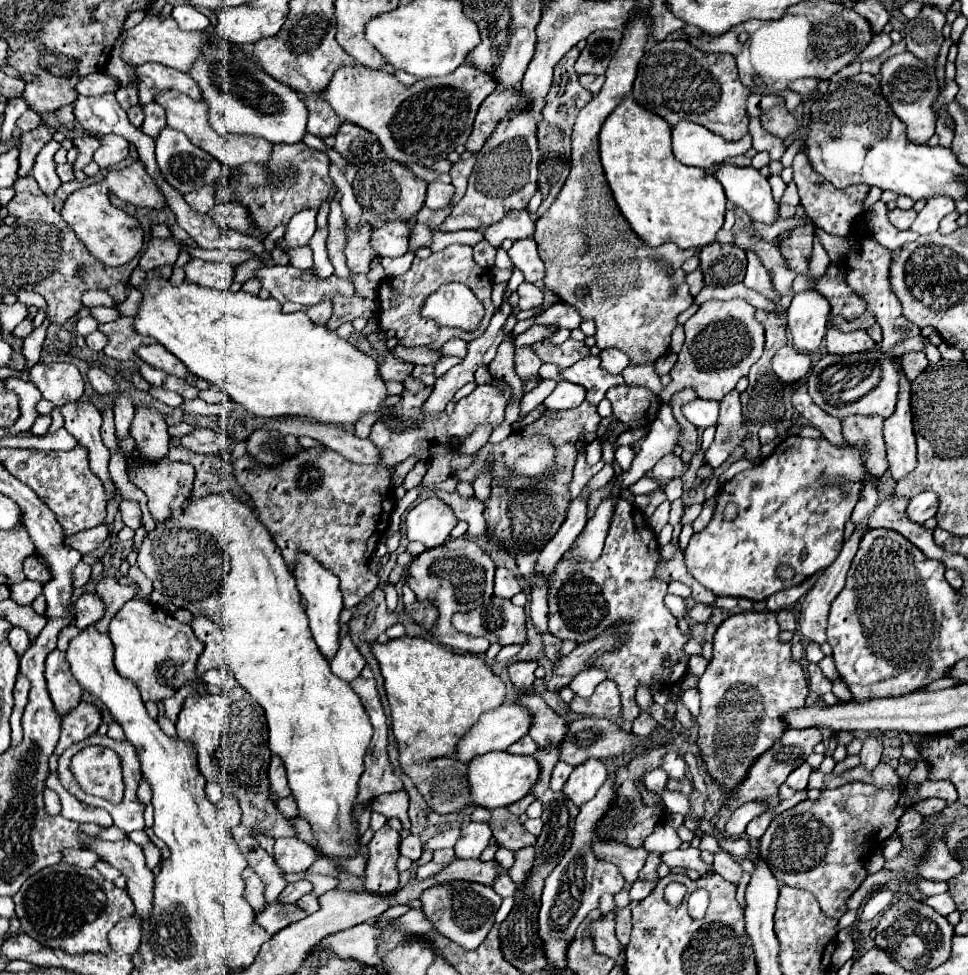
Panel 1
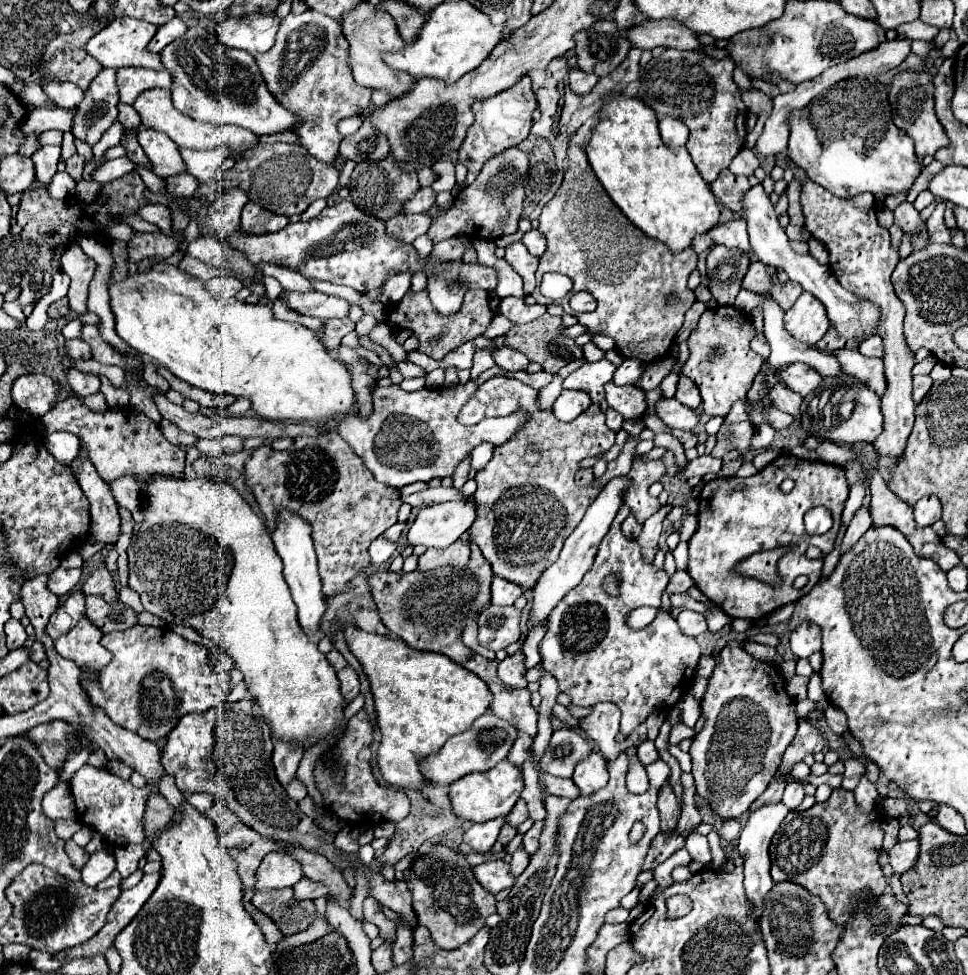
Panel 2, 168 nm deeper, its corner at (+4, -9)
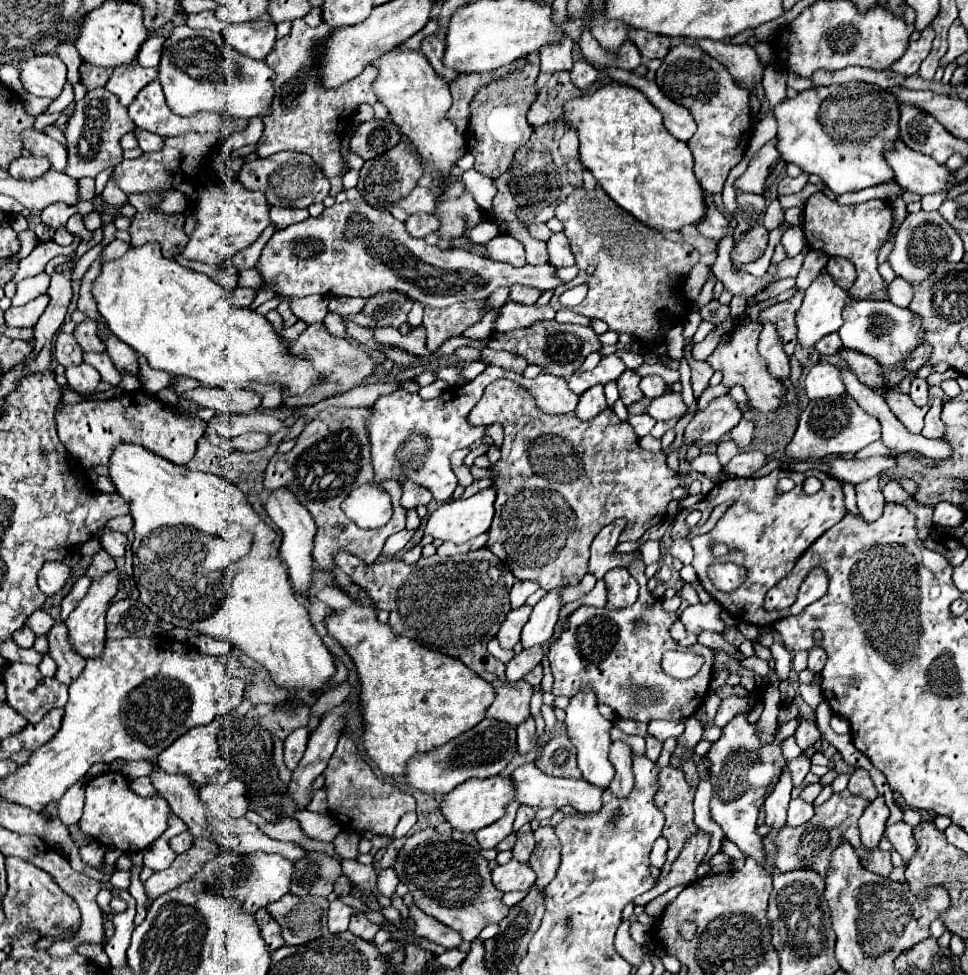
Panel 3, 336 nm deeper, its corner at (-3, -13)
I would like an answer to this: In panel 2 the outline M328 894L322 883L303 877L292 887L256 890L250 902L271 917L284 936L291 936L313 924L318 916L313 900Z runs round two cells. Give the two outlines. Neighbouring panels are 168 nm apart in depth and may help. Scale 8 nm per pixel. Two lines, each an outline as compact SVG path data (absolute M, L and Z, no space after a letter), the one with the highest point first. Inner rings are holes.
M303 877L292 888L294 897L298 901L314 900L317 897L325 897L329 894L329 890L322 883L310 881L307 877Z
M292 887L256 890L250 902L271 917L284 936L291 936L307 929L318 916L314 901L298 901L294 897Z

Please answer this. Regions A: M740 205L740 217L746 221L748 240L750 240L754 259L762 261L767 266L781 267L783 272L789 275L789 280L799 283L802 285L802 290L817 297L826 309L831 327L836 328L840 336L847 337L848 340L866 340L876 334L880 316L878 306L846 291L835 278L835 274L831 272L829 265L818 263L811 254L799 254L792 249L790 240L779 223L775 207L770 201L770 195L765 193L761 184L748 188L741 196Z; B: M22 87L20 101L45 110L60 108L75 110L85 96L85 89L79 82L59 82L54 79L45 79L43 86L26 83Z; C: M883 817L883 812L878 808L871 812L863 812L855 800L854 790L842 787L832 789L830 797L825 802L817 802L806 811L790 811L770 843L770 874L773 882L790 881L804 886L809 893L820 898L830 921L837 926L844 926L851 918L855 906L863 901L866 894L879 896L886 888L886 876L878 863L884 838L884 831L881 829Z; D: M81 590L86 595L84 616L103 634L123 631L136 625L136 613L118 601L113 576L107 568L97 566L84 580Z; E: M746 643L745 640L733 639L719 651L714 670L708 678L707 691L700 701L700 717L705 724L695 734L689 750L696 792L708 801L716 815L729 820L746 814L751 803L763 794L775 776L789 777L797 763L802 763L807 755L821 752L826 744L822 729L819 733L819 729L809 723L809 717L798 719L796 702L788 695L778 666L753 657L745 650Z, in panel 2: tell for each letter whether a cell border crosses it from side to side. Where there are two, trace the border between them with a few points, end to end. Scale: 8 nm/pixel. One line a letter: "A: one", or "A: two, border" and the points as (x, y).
A: one
B: two, border (42, 86), (42, 90), (60, 107)
C: one
D: two, border (86, 596), (88, 594), (96, 594), (108, 603), (118, 601)
E: two, border (799, 719), (796, 732), (786, 746), (780, 763), (776, 768), (776, 775)

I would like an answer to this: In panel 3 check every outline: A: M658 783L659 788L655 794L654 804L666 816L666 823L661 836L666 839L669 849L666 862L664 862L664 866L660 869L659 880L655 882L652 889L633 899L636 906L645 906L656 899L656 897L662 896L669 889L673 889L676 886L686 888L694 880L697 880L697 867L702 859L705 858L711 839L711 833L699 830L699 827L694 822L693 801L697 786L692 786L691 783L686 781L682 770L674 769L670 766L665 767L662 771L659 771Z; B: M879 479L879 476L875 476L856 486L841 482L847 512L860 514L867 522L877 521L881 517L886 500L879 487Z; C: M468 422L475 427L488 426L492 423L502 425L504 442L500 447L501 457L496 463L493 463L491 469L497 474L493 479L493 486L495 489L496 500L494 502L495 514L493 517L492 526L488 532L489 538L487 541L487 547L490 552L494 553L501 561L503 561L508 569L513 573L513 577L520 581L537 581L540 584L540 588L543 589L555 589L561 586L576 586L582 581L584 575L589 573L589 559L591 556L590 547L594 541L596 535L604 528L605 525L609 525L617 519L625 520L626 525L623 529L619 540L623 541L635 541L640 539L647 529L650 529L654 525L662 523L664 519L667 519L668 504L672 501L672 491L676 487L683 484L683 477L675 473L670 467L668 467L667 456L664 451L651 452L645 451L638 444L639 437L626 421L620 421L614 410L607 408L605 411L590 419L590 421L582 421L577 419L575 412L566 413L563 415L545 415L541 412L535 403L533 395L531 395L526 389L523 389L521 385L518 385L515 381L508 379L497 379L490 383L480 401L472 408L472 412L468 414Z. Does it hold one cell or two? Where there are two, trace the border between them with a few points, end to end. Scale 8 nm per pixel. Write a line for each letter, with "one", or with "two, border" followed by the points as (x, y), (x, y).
A: two, border (699, 832), (695, 833), (682, 846), (669, 872), (664, 878), (659, 880)
B: two, border (855, 486), (854, 492), (859, 513)
C: one

